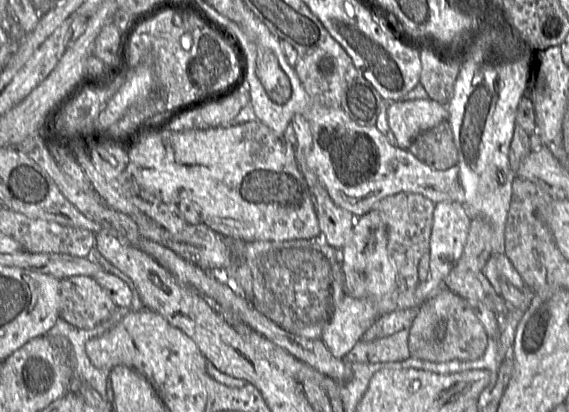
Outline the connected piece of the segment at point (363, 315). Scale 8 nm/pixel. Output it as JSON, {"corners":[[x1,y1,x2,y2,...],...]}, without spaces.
{"corners":[[345,296,335,305,320,340,334,357,345,358,378,317,371,301]]}

